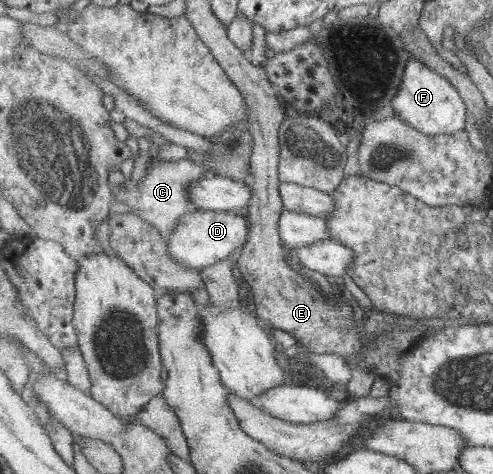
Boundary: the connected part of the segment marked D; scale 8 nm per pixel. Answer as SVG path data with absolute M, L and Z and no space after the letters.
M198 209L180 218L175 231L167 236L169 255L187 269L201 271L220 260L231 256L237 250L242 251L248 243L248 226L245 213L229 211L204 211Z

